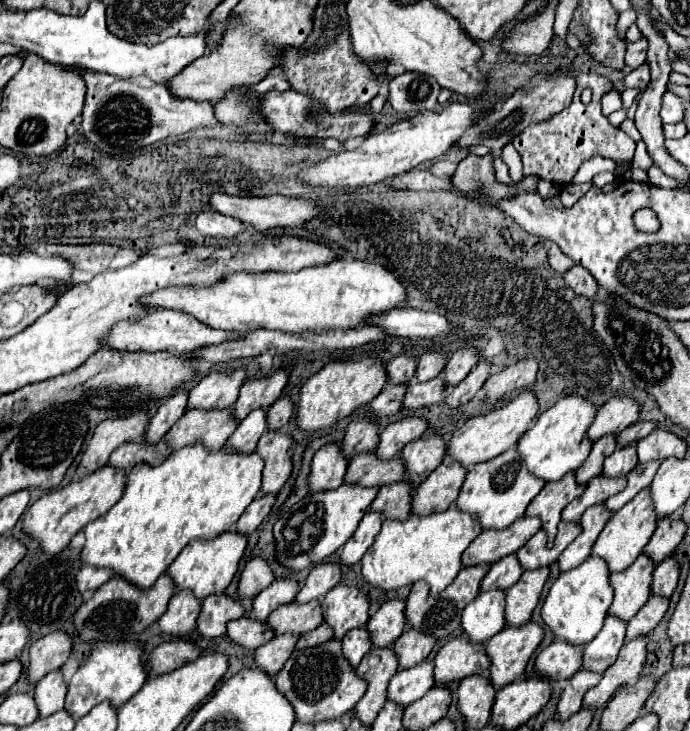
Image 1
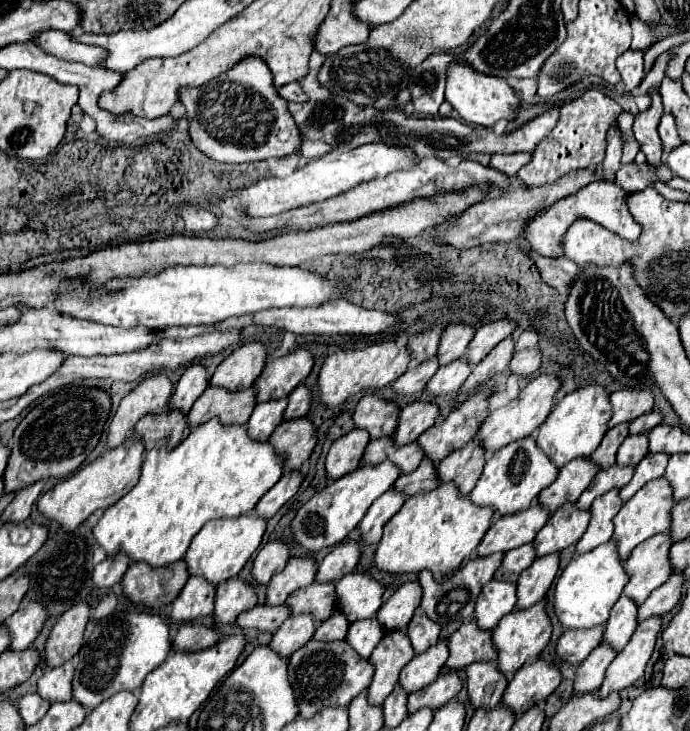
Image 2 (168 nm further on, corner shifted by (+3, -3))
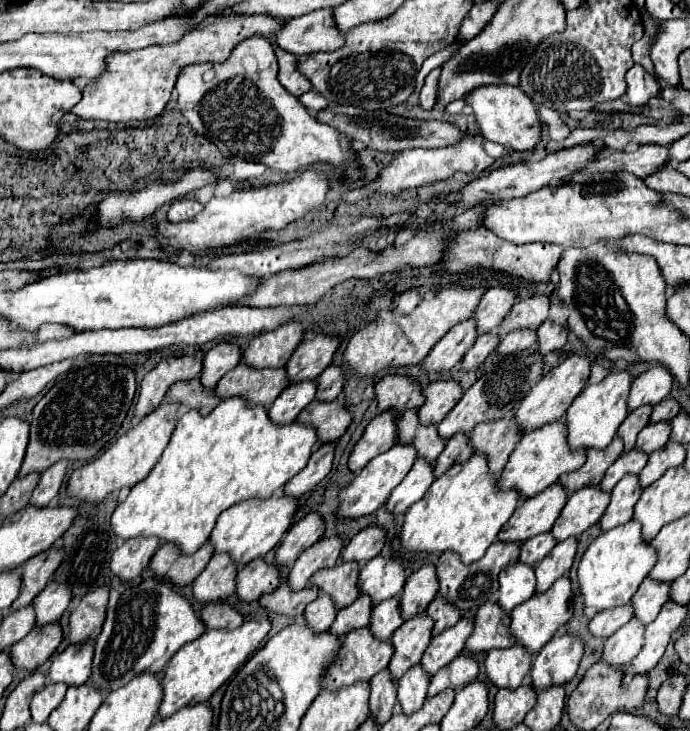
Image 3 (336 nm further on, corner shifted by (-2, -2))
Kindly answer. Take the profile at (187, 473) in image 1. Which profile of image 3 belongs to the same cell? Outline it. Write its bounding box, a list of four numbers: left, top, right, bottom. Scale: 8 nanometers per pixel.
[112,396,318,554]

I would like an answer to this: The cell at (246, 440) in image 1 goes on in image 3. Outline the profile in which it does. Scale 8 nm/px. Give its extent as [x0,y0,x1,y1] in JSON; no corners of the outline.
[268,380,318,424]

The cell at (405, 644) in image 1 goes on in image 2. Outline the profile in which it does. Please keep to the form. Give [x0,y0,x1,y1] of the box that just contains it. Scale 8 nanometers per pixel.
[407,611,441,653]

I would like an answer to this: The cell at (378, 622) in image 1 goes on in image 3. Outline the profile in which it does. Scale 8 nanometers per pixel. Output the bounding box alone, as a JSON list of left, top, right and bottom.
[400,564,438,620]

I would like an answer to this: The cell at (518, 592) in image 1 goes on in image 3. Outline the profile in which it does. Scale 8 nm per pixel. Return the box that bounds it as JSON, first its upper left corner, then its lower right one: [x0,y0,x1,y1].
[536,538,578,592]

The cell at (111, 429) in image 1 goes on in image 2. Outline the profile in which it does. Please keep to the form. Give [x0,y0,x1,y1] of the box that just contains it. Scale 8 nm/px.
[105,375,171,449]

